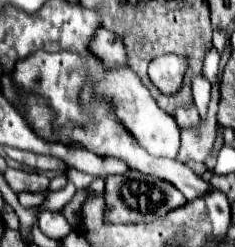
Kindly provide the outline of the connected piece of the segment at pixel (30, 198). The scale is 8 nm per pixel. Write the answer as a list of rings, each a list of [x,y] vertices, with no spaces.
[[[43,191],[43,193],[19,193],[19,203],[25,207],[25,209],[37,209],[41,207],[41,203],[45,201],[49,191]]]

